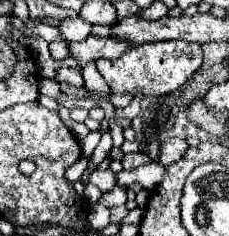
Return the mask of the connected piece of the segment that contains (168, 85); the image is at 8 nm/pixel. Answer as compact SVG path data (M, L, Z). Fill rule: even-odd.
M162 41L128 49L118 59L98 59L100 75L108 81L112 95L156 97L182 87L202 65L202 47L188 41Z

